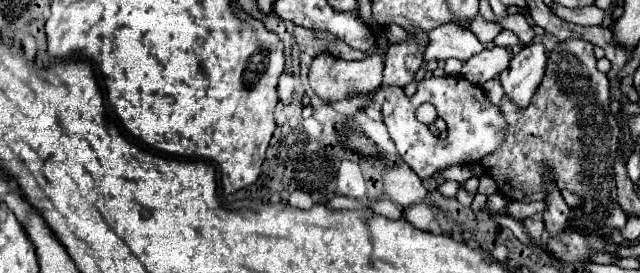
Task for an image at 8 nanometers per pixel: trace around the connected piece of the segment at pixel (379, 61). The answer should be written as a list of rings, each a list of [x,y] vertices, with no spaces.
[[[371,54],[365,60],[341,60],[341,58],[333,58],[333,56],[317,56],[313,58],[311,70],[309,70],[309,84],[315,90],[315,94],[323,100],[323,102],[335,102],[335,100],[343,100],[343,98],[351,98],[353,94],[371,94],[377,90],[377,86],[381,84],[383,78],[383,58],[379,54]]]

